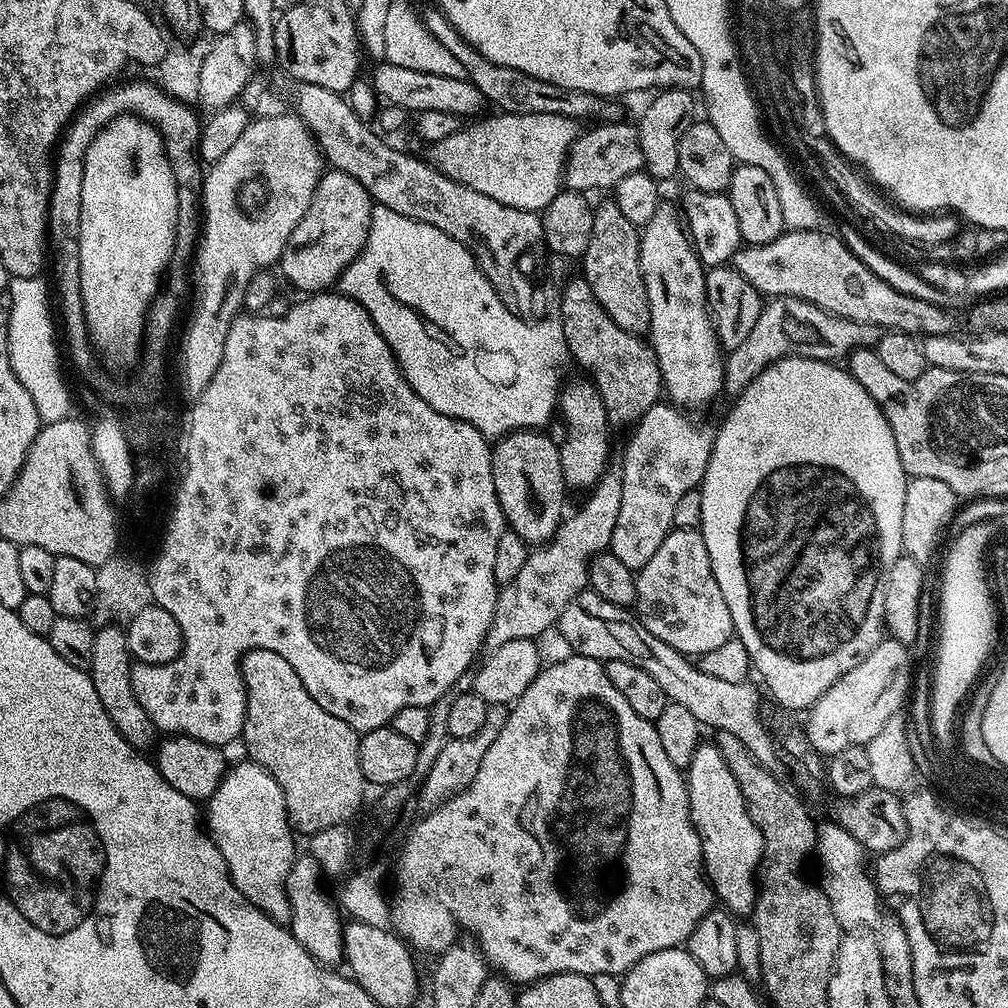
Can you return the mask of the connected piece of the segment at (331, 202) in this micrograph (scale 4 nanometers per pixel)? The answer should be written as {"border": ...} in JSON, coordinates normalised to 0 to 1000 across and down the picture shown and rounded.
{"border":[[[332,169],[322,170],[315,185],[312,188],[312,196],[296,224],[292,224],[292,232],[288,232],[288,240],[276,259],[277,273],[287,278],[302,292],[317,292],[334,281],[341,269],[348,264],[351,256],[363,244],[363,236],[367,232],[369,193],[347,173]]]}

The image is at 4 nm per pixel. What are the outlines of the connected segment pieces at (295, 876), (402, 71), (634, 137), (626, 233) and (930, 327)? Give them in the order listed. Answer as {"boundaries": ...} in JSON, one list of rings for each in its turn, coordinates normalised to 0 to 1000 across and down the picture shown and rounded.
{"boundaries":[[[[309,847],[295,848],[294,854],[288,859],[288,867],[284,871],[284,887],[290,896],[290,912],[288,924],[296,935],[313,953],[322,958],[333,958],[341,952],[341,919],[337,913],[339,902],[327,886],[321,882],[322,870],[319,862]]],[[[384,62],[374,63],[372,66],[367,74],[368,87],[382,104],[399,105],[407,113],[439,109],[441,113],[450,113],[453,117],[472,117],[481,110],[480,94],[463,77],[441,77],[438,73],[423,73],[423,69],[406,69],[403,65],[391,65]]],[[[595,121],[584,131],[576,130],[563,151],[560,166],[560,183],[564,189],[584,191],[585,188],[608,188],[621,174],[638,168],[636,142],[631,123]]],[[[603,196],[595,203],[592,201],[587,212],[585,240],[577,255],[577,261],[579,261],[577,276],[583,281],[585,288],[589,288],[589,296],[593,300],[593,304],[597,304],[597,308],[601,308],[601,312],[605,312],[609,323],[630,333],[638,334],[645,326],[645,300],[639,283],[639,269],[635,267],[635,231],[636,227],[632,223],[626,222],[617,213],[617,208],[613,208],[610,197]]],[[[814,228],[800,230],[777,229],[768,240],[763,242],[743,242],[736,244],[726,255],[724,262],[744,280],[759,295],[791,294],[815,308],[852,321],[866,321],[874,327],[886,329],[902,329],[905,333],[916,335],[918,333],[935,333],[945,328],[945,311],[938,305],[915,299],[914,296],[903,295],[902,292],[892,291],[887,285],[880,283],[875,276],[865,271],[855,259],[850,256],[837,242],[832,233],[824,234]]]]}

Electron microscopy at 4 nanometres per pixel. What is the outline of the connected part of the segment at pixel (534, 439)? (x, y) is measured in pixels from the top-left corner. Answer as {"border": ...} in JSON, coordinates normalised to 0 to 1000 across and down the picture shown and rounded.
{"border":[[[517,427],[495,434],[488,444],[490,486],[500,507],[503,523],[525,542],[544,539],[562,511],[562,481],[555,457],[553,438],[536,427]]]}

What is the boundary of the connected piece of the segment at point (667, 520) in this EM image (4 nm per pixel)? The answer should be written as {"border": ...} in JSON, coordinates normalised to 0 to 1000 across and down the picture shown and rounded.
{"border":[[[656,399],[645,403],[634,419],[626,426],[627,434],[619,444],[619,461],[617,461],[617,502],[613,502],[613,518],[609,518],[609,534],[605,547],[613,558],[622,563],[634,565],[649,554],[653,542],[669,523],[669,506],[677,490],[693,485],[698,475],[698,467],[704,458],[706,449],[707,426],[693,425],[686,417],[682,408],[676,407],[666,399]]]}

